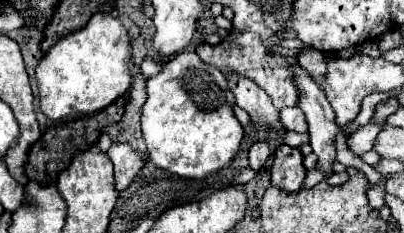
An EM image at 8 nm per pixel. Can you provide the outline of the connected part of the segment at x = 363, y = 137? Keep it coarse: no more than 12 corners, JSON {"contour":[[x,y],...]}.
{"contour":[[374,121],[348,137],[358,155],[372,150],[380,127]]}

